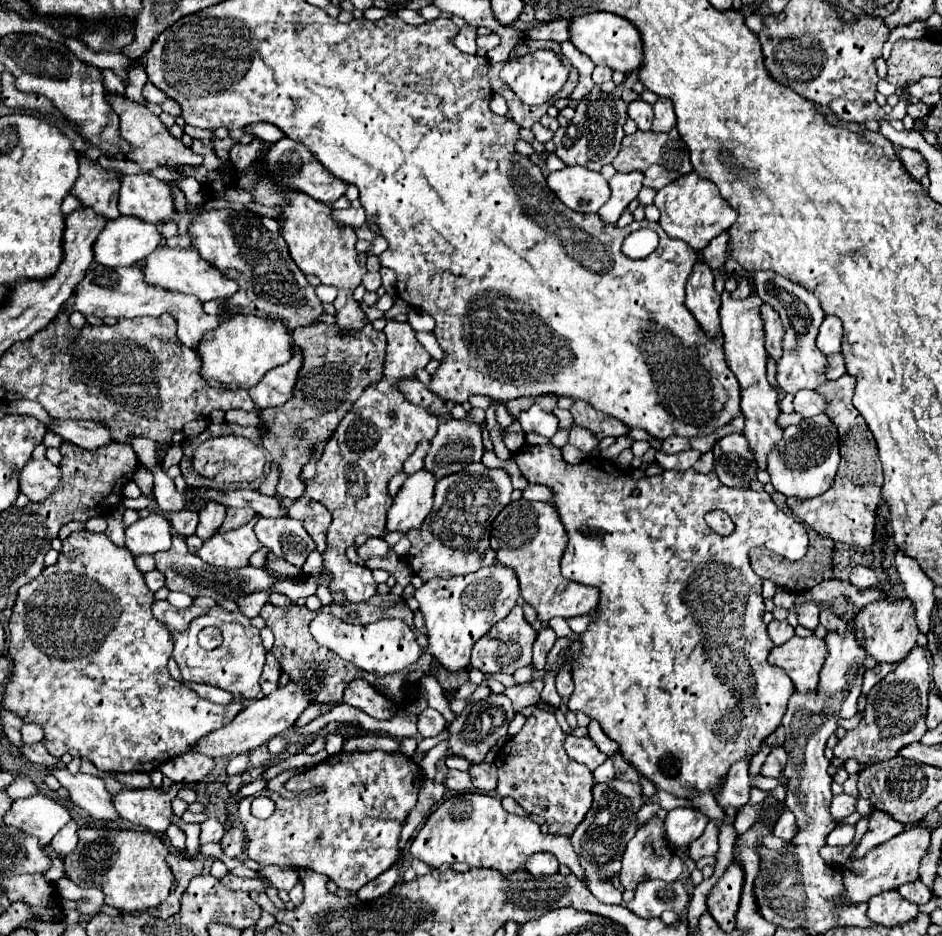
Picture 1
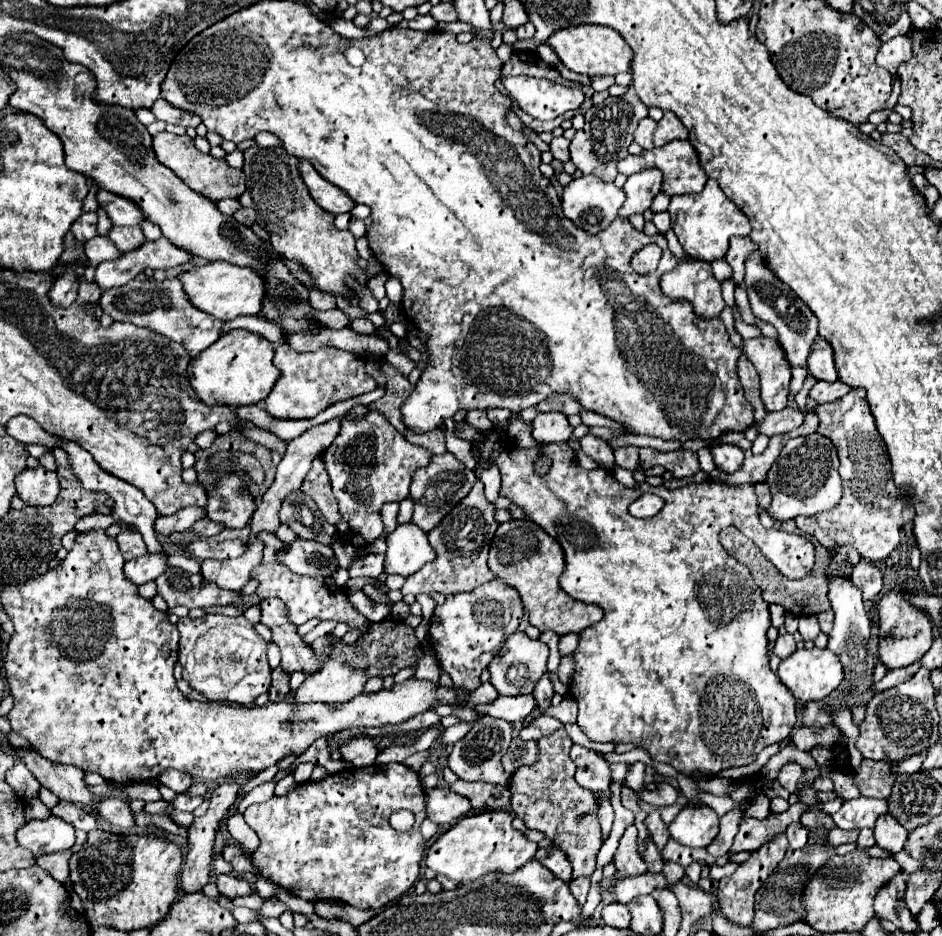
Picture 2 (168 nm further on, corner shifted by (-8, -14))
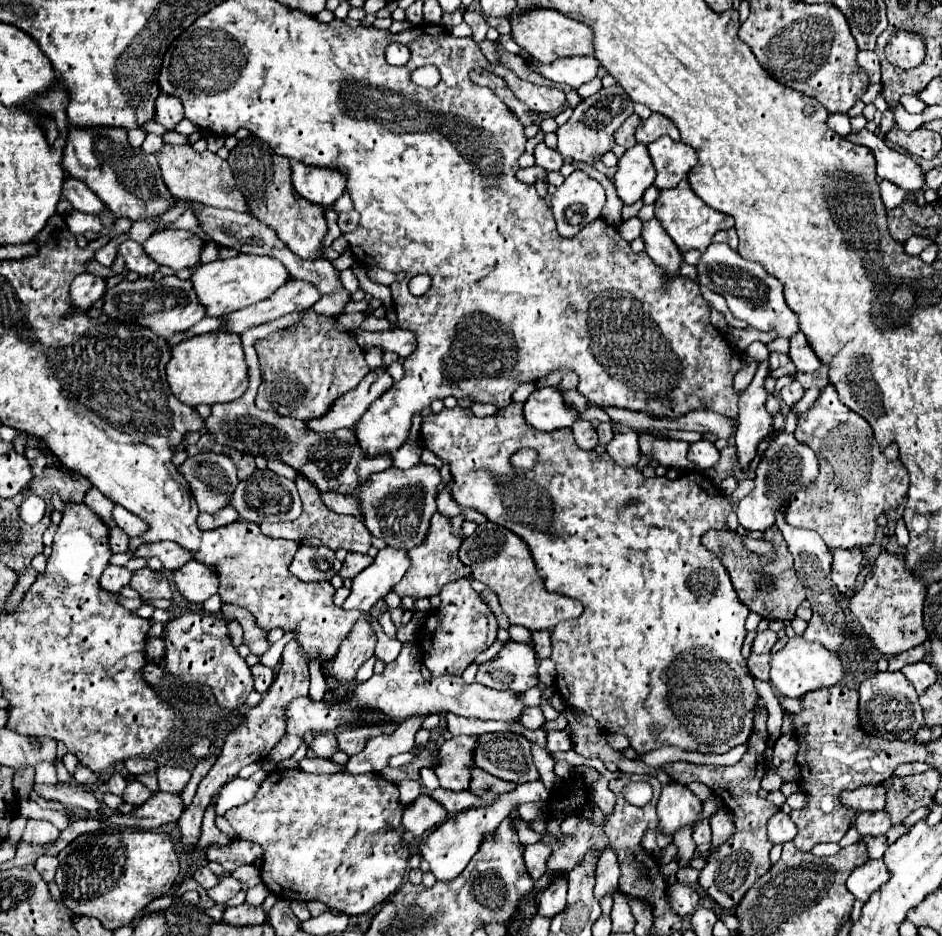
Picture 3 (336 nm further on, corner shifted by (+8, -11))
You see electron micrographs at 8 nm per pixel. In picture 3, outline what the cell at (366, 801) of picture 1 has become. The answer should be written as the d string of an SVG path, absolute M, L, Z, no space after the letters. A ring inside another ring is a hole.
M274 769L272 773L268 773L268 777L264 779L264 783L260 785L256 797L240 807L232 807L230 811L226 811L226 819L228 823L234 827L234 831L238 833L240 839L258 843L262 847L262 867L260 867L260 875L262 875L262 883L278 897L284 901L322 901L332 909L340 909L348 915L360 915L370 911L374 905L382 903L386 897L390 897L392 893L396 893L396 889L402 885L406 871L408 871L408 857L410 857L410 843L404 839L404 825L402 825L402 813L404 813L404 805L400 803L398 797L398 787L390 781L386 781L382 775L378 773L362 773L362 775L352 775L348 771L340 771L340 773L332 773L332 775L310 775L304 773L300 769ZM386 823L392 825L392 829L386 829Z

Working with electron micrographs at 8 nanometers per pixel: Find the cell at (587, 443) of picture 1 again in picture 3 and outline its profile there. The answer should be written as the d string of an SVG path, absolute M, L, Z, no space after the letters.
M576 421L572 425L572 433L574 433L574 439L576 439L576 445L584 451L590 451L596 447L598 443L598 435L596 435L596 429L588 423L588 421Z

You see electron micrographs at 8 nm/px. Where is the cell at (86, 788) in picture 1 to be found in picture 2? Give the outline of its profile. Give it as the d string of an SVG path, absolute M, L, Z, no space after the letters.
M16 750L18 756L24 760L28 770L36 776L36 780L52 790L60 800L80 802L84 806L92 806L92 794L86 788L84 772L80 768L72 768L66 764L52 764L50 760L44 760L38 752L30 750Z

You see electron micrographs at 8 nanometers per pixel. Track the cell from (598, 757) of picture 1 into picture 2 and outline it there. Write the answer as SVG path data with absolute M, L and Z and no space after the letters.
M574 744L570 750L570 758L578 766L576 782L582 788L588 788L592 792L602 792L608 788L608 784L610 784L608 762L604 758L600 758L594 750Z

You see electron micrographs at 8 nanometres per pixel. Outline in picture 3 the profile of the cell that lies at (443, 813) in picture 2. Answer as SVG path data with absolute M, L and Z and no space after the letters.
M420 795L410 803L410 807L406 807L402 823L414 837L422 837L424 833L438 827L446 817L448 811L438 801L434 801L430 795Z

